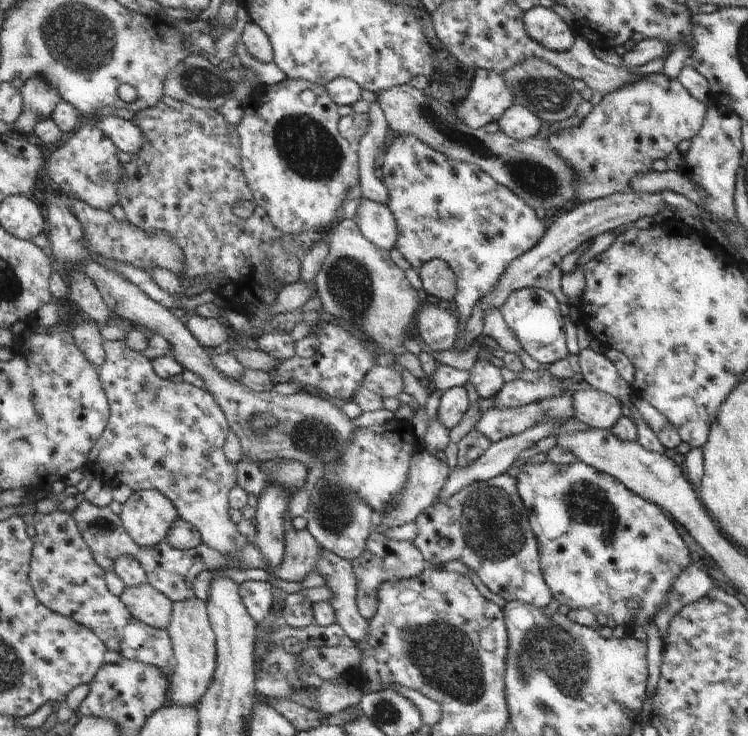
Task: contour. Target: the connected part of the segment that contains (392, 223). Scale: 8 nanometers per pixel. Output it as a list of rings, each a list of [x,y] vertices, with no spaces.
[[[361,198],[359,202],[359,214],[355,222],[365,238],[369,238],[383,250],[395,250],[401,238],[401,228],[395,212],[389,206],[373,202],[369,198]]]

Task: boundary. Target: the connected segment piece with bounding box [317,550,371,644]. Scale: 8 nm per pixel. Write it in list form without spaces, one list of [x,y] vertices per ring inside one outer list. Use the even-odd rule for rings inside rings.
[[[323,550],[323,558],[317,566],[317,574],[327,578],[327,586],[333,588],[335,598],[331,600],[333,608],[337,610],[339,624],[345,628],[347,638],[357,644],[369,642],[371,638],[371,622],[361,614],[357,604],[359,584],[353,562],[337,556],[335,552]]]

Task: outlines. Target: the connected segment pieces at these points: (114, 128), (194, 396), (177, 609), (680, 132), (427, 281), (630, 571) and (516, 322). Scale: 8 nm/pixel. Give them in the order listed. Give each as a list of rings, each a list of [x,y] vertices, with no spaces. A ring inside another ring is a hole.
[[[105,116],[97,120],[99,120],[97,128],[101,128],[109,138],[113,138],[121,152],[127,152],[129,156],[137,156],[143,152],[145,132],[141,130],[141,126],[117,116]]]
[[[125,340],[105,342],[103,348],[107,352],[107,360],[101,366],[101,384],[111,402],[111,420],[91,452],[87,464],[89,470],[111,488],[125,484],[133,492],[161,490],[177,506],[181,518],[199,528],[203,534],[203,544],[215,548],[217,552],[233,554],[247,546],[251,540],[241,536],[229,518],[229,492],[233,486],[239,486],[239,468],[237,464],[229,462],[227,454],[223,452],[231,432],[223,406],[205,388],[161,378],[153,368],[151,358],[147,358],[143,352],[131,350]]]
[[[199,598],[177,602],[173,606],[173,622],[169,626],[169,634],[173,638],[175,662],[177,662],[173,674],[169,676],[169,702],[181,708],[183,706],[195,708],[211,690],[219,666],[217,632],[213,630],[213,622],[209,618],[209,604]]]
[[[657,72],[633,78],[629,84],[605,94],[577,128],[545,136],[545,140],[577,172],[575,200],[591,202],[629,192],[625,180],[651,172],[653,160],[665,160],[677,150],[677,142],[691,140],[703,126],[705,114],[705,104],[695,100],[679,80]]]
[[[431,260],[423,268],[419,268],[423,288],[427,294],[433,294],[441,300],[457,298],[457,276],[453,268],[445,260]]]
[[[519,462],[519,476],[517,476],[517,490],[521,496],[521,502],[525,502],[525,506],[529,506],[529,528],[533,530],[533,534],[537,534],[537,550],[541,550],[541,570],[545,570],[545,582],[549,582],[549,590],[551,596],[571,610],[587,610],[593,616],[603,614],[605,618],[611,616],[615,620],[617,626],[623,626],[627,632],[631,632],[635,626],[645,628],[647,624],[653,622],[653,618],[659,614],[659,610],[667,604],[669,594],[673,590],[673,582],[679,578],[679,574],[691,564],[689,552],[685,548],[685,544],[681,542],[681,538],[677,536],[673,524],[663,516],[661,508],[645,498],[639,498],[637,494],[633,494],[631,490],[627,490],[621,482],[617,482],[615,478],[611,478],[609,474],[601,474],[599,470],[575,462],[571,466],[557,466],[551,462],[541,462],[541,464],[529,464],[529,462]]]
[[[525,286],[523,290],[511,292],[507,296],[507,300],[503,302],[503,306],[499,306],[499,312],[501,312],[507,328],[515,334],[521,348],[533,360],[537,360],[541,366],[551,366],[553,362],[557,362],[559,358],[565,358],[569,354],[565,350],[565,338],[563,338],[563,330],[561,330],[563,316],[557,308],[557,304],[559,302],[555,300],[555,296],[549,294],[547,290]]]

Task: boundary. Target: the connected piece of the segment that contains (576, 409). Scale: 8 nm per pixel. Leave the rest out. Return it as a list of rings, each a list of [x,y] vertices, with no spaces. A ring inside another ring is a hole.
[[[583,390],[583,392],[571,392],[571,406],[573,406],[573,416],[587,424],[589,428],[599,428],[599,430],[609,430],[613,424],[619,420],[621,410],[619,410],[619,400],[603,394],[599,390]]]

